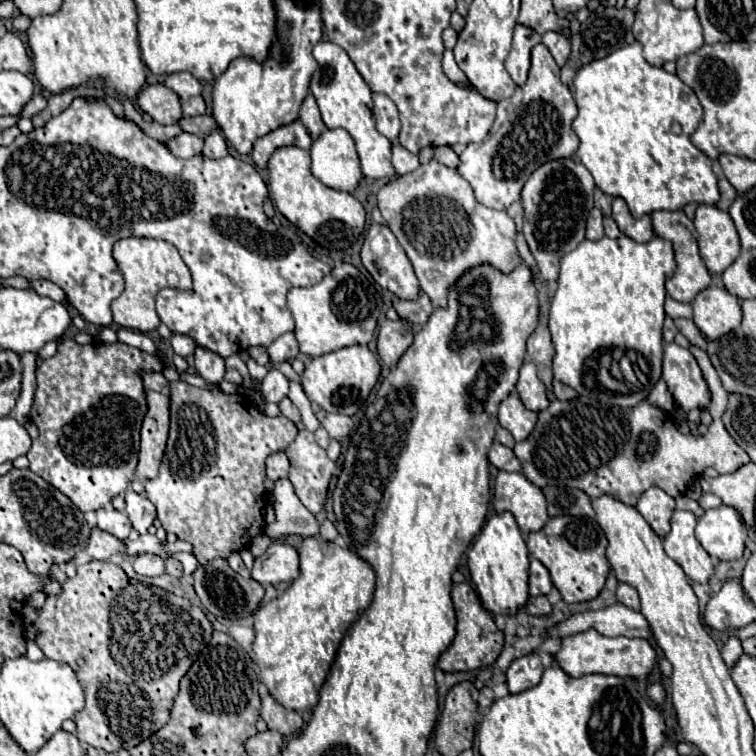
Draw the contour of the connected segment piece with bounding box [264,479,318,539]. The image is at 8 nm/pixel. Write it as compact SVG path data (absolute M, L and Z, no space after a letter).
M280 479L274 483L272 497L274 497L276 523L266 525L266 529L264 529L264 533L270 539L278 539L278 537L284 537L290 533L296 533L302 537L318 535L316 517L300 503L300 499L296 497L288 479Z

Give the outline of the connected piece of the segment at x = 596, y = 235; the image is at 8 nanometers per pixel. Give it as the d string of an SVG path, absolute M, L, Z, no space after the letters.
M592 209L592 211L590 211L590 217L588 217L588 225L586 225L586 239L598 241L600 237L604 237L602 211L600 211L600 209Z

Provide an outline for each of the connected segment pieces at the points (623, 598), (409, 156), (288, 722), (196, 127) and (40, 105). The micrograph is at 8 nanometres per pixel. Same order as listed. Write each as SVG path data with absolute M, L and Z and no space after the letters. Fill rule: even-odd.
M620 583L620 585L618 585L618 589L616 589L616 599L618 599L618 603L626 605L628 609L634 609L634 611L640 609L640 601L638 601L636 589L630 587L630 585L626 585L626 583Z
M394 143L394 147L392 147L392 165L394 165L394 169L400 177L400 175L406 175L406 173L414 171L420 163L418 163L418 157L414 153L408 153L408 149Z
M270 695L262 697L262 709L260 709L260 717L266 721L268 729L282 733L282 737L292 737L296 735L302 725L304 719L300 713L296 711L286 711L282 705L278 705Z
M199 115L195 117L184 117L180 119L180 127L188 133L198 133L202 139L204 135L212 133L212 131L218 131L218 125L212 115ZM204 125L206 125L206 131L204 131Z
M34 95L20 115L22 115L22 117L32 117L32 115L40 113L42 109L44 109L44 97L42 97L42 95Z

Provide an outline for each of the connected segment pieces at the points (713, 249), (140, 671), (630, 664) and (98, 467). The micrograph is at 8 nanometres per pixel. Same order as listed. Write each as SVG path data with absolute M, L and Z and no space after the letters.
M700 205L696 209L694 227L702 261L712 275L720 275L740 253L740 239L732 217L716 205Z
M90 561L86 565L78 565L76 577L66 579L58 595L46 597L46 603L38 611L34 627L38 629L36 645L48 659L60 663L64 661L66 665L70 665L86 693L86 707L74 715L78 739L96 749L104 749L106 753L132 749L152 733L156 733L162 725L166 725L180 679L186 675L192 661L196 661L198 653L204 649L204 645L208 645L212 637L210 621L198 607L190 605L190 601L166 593L164 589L154 585L146 585L140 581L136 585L136 581L130 579L118 565L108 561Z
M596 629L576 633L562 639L562 647L554 653L554 663L570 677L582 677L590 673L606 673L618 677L646 679L656 665L656 651L646 639L626 639L626 637L604 637Z
M64 337L56 355L44 359L36 367L36 391L30 409L30 421L38 427L38 439L32 441L26 457L30 459L30 469L62 491L82 513L108 505L112 497L126 491L134 477L140 447L140 427L148 409L140 369L160 371L162 365L148 353L120 341L114 345L78 345L72 337Z

